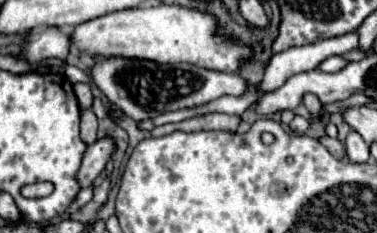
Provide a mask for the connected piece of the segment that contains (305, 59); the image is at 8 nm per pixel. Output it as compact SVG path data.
M348 32L336 38L320 40L308 46L296 46L288 48L280 54L274 54L268 62L266 76L260 82L262 90L276 90L280 88L290 76L298 72L308 72L314 70L322 60L336 56L336 54L346 54L358 46L358 32Z

